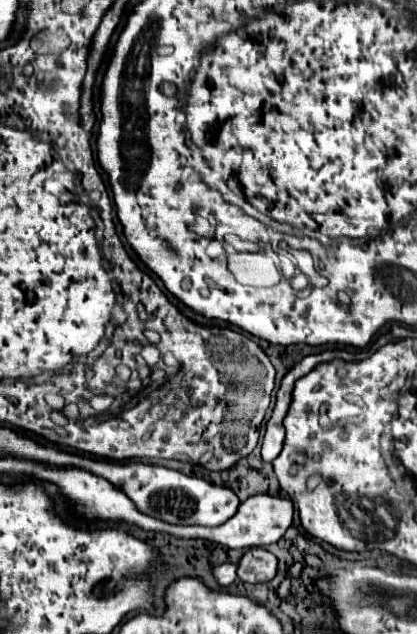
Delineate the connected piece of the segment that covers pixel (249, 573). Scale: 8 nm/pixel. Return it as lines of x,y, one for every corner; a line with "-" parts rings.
264,548
248,550
238,562
238,578
242,582
250,584
270,582
276,576
276,572
278,572
278,558

